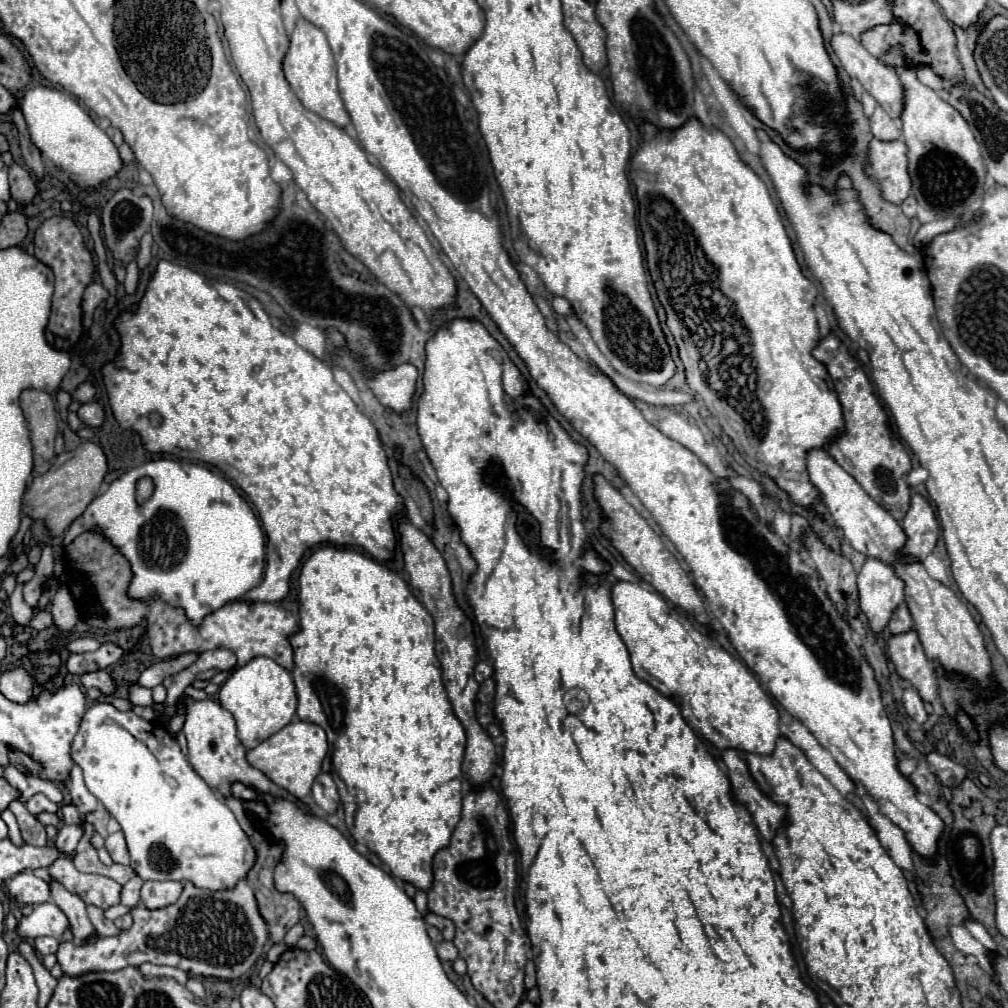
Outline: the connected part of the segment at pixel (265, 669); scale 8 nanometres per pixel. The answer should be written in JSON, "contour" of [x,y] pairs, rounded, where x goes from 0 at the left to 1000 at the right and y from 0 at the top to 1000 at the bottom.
{"contour":[[[256,651],[244,661],[234,663],[230,671],[220,679],[216,694],[226,706],[230,706],[236,722],[236,732],[244,744],[254,742],[258,736],[288,718],[296,700],[290,669],[264,651]]]}

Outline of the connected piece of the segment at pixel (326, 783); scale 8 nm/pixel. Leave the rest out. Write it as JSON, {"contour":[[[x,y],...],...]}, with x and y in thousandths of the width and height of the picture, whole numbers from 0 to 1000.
{"contour":[[[317,768],[313,774],[312,774],[312,780],[310,780],[310,792],[312,796],[321,802],[325,808],[331,808],[337,800],[337,790],[335,790],[335,784],[333,784],[333,778],[329,774],[327,768]]]}

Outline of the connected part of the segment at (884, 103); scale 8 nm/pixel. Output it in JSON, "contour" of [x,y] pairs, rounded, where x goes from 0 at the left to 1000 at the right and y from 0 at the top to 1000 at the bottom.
{"contour":[[[827,34],[825,38],[825,48],[829,52],[829,56],[833,58],[837,69],[845,75],[845,77],[851,77],[855,81],[855,85],[869,97],[869,101],[889,119],[895,115],[895,109],[897,109],[897,87],[893,83],[893,77],[891,73],[883,67],[883,65],[877,65],[871,58],[863,56],[859,52],[859,48],[849,42],[845,36],[839,36],[839,34]]]}

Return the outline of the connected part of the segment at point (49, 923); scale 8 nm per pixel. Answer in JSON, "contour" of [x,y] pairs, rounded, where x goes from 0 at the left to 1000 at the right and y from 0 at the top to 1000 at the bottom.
{"contour":[[[44,895],[34,899],[32,907],[22,909],[18,913],[16,927],[22,933],[34,933],[38,929],[60,931],[65,921],[67,921],[65,907],[54,895]]]}

